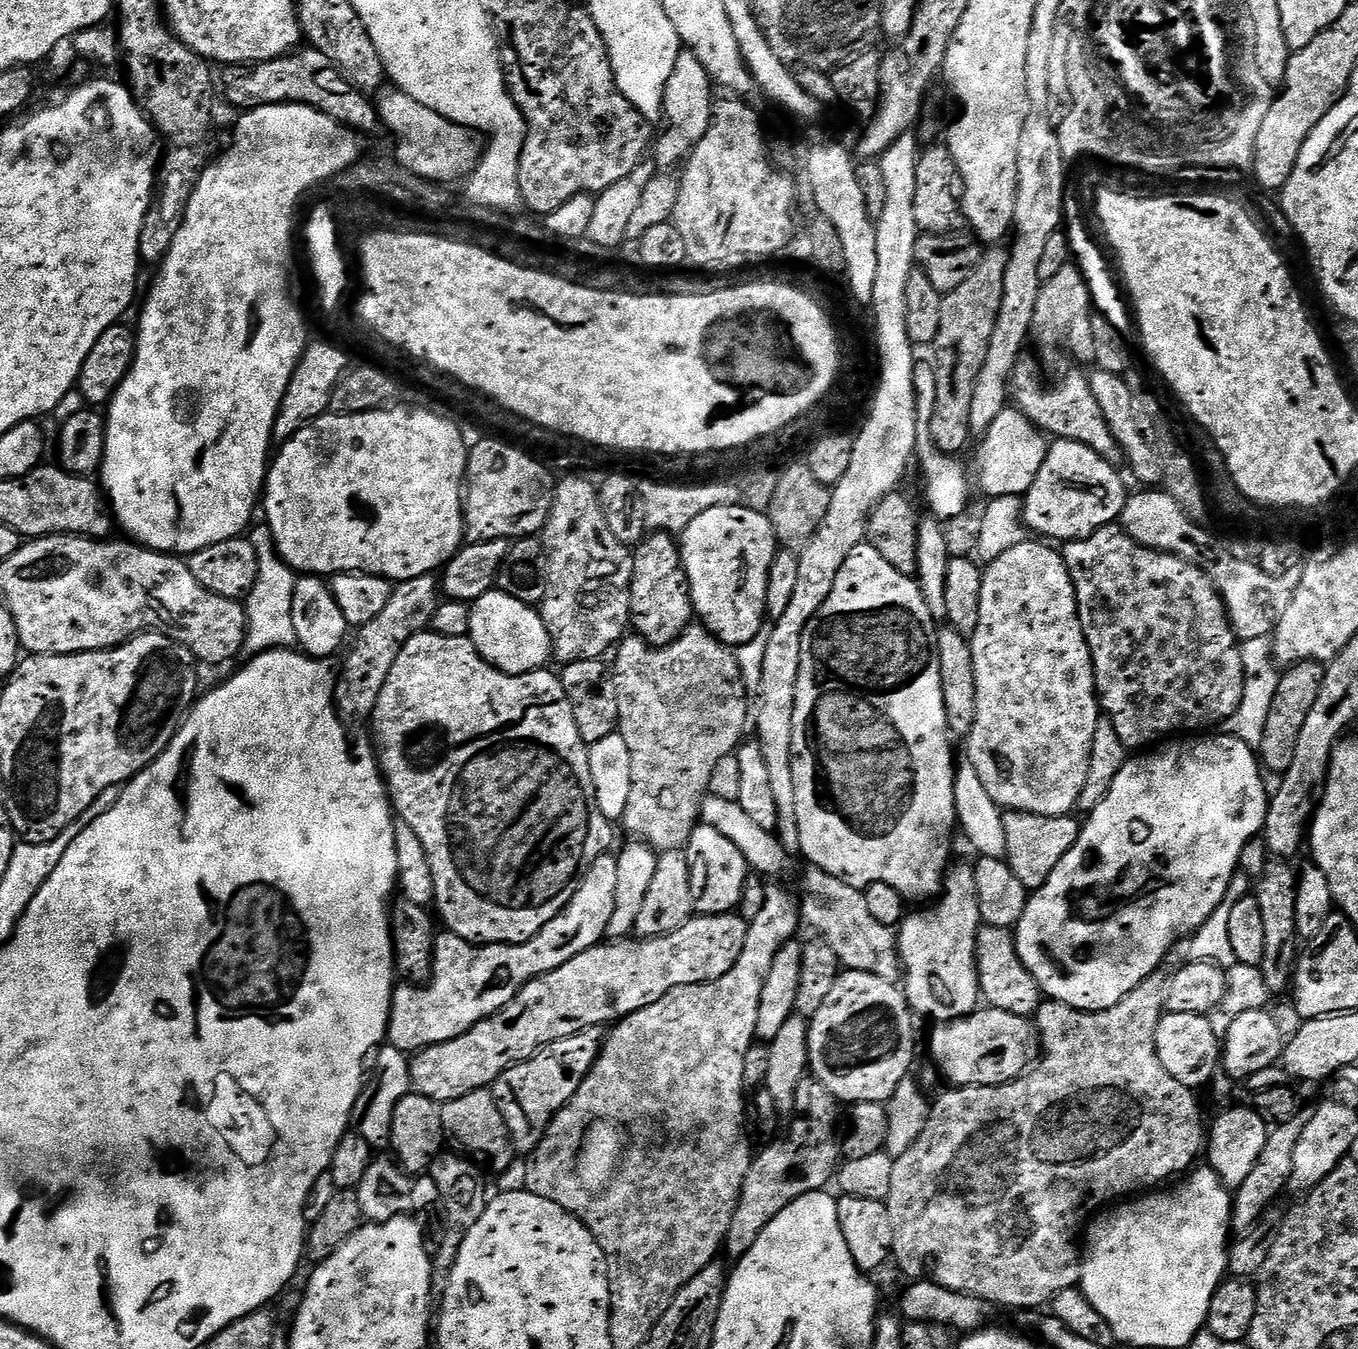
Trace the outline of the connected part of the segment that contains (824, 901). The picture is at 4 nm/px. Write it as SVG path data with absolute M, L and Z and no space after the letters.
M809 867L804 876L804 897L799 897L800 915L803 923L813 928L819 939L825 940L834 954L838 954L841 965L849 972L878 974L893 982L902 976L898 936L893 929L877 922L866 906L861 889L826 874L820 868Z

